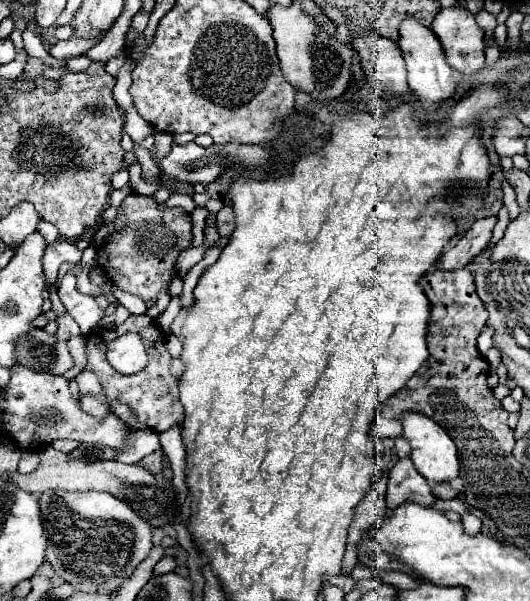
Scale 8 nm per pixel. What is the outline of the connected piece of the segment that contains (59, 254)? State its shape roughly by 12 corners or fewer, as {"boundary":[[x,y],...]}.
{"boundary":[[60,239],[46,247],[42,265],[48,285],[62,263],[78,263],[82,251]]}

